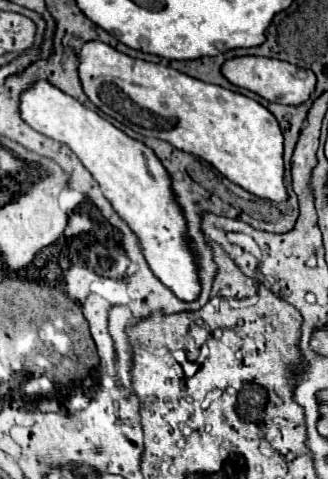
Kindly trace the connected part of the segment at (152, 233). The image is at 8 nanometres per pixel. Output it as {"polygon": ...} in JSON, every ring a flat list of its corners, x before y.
{"polygon":[[40,79,34,87,22,93,20,113,32,129,68,145,78,155,82,165,98,181,102,193,110,199,116,213,132,231,136,231,136,235,140,235,144,257,154,275,168,285,178,299,198,299,202,283,196,253,190,249,192,237,188,235,182,207,176,201,172,179,156,153,142,141,128,137,92,109,86,109,70,95,52,87,46,79]]}

